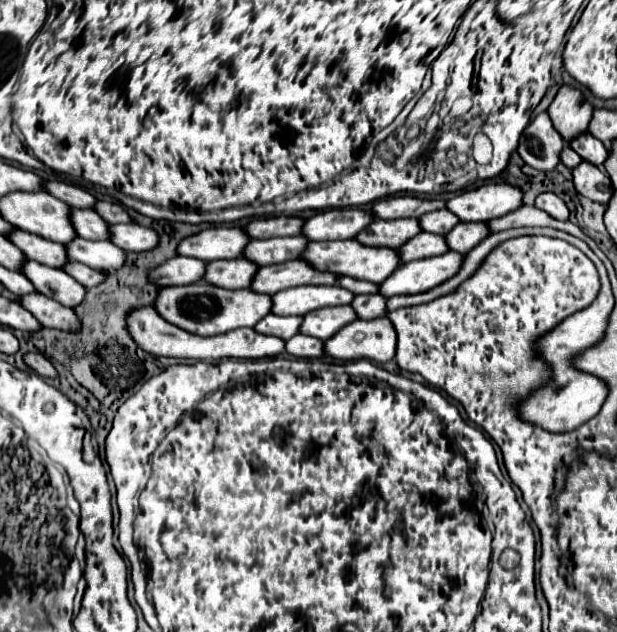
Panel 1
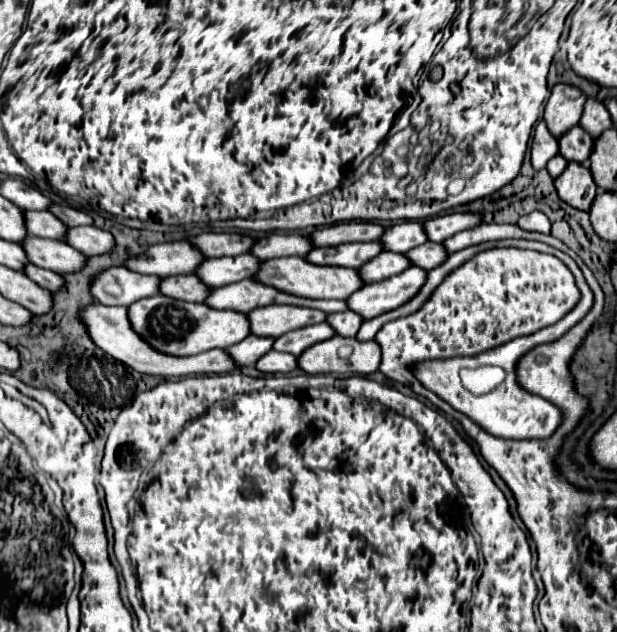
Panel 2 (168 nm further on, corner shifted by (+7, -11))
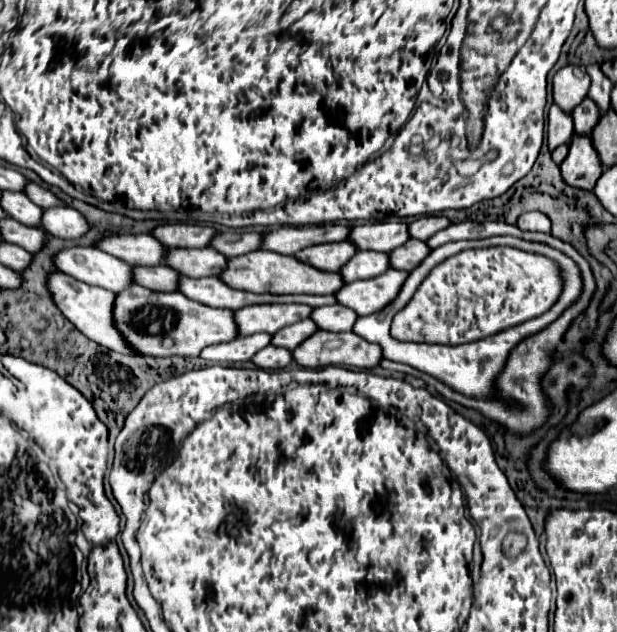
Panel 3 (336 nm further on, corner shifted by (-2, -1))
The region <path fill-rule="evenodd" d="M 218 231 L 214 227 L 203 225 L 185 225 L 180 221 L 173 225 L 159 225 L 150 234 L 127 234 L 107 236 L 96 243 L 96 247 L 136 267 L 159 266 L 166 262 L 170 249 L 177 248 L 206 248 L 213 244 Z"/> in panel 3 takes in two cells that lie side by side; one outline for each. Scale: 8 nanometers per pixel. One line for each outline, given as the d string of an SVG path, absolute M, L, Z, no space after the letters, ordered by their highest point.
M180 221L173 225L159 225L150 233L153 237L167 248L206 248L213 244L218 231L214 227L203 227L203 225L185 225Z
M150 234L107 236L96 247L136 267L159 266L166 262L170 248Z

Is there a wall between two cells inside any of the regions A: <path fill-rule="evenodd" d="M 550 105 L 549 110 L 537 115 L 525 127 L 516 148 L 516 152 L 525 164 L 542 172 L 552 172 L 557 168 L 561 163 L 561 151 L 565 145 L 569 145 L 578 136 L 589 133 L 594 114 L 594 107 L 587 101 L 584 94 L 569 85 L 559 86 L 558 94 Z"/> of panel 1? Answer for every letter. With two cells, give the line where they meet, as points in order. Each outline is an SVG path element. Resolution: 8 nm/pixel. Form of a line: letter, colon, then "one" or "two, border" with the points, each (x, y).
A: two, border (546, 111), (554, 129), (566, 144)

